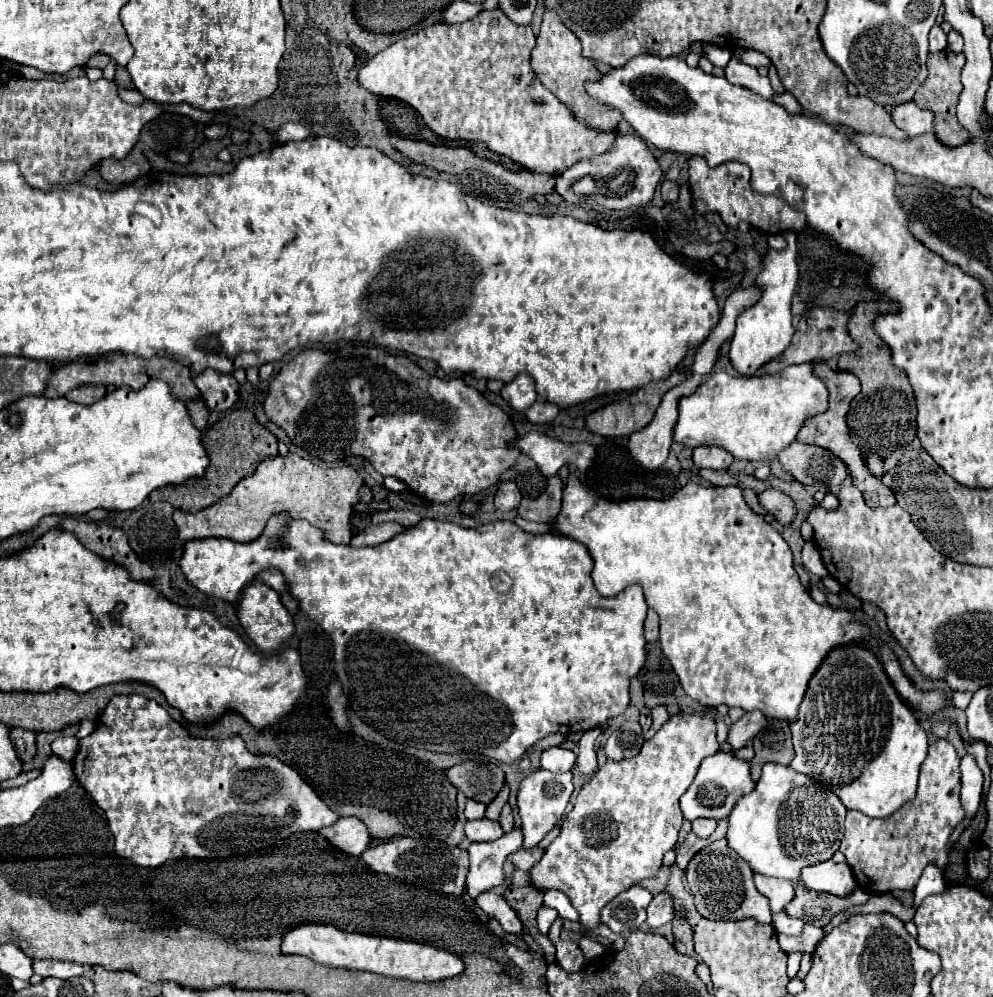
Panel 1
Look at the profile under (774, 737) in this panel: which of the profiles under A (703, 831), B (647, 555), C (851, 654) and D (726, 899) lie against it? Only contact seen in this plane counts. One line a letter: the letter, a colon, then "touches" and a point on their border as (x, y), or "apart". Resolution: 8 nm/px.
A: apart
B: touches (779, 719)
C: touches (791, 743)
D: apart

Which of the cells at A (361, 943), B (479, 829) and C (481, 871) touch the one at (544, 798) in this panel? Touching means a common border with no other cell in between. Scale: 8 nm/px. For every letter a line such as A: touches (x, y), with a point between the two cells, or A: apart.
A: apart
B: apart
C: touches (522, 836)

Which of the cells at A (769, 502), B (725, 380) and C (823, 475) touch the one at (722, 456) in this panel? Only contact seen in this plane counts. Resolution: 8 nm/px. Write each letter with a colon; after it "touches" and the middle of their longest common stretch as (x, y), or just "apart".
A: apart
B: touches (717, 447)
C: apart

